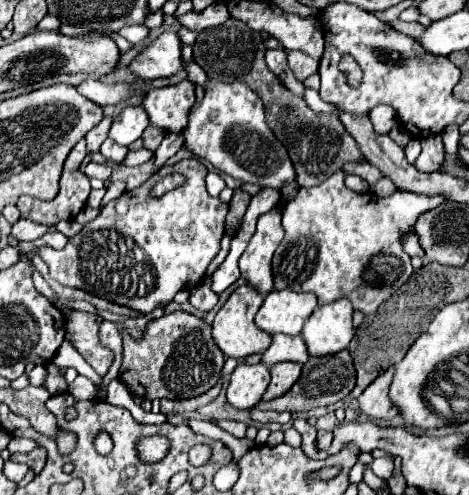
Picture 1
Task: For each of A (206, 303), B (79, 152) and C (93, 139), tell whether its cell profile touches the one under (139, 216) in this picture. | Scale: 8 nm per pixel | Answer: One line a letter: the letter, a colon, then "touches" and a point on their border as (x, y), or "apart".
A: touches (201, 281)
B: apart
C: apart

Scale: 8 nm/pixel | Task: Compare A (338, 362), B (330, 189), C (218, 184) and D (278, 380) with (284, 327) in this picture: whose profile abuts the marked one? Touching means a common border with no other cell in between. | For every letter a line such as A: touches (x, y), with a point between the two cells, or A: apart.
A: apart
B: touches (300, 291)
C: apart
D: apart

